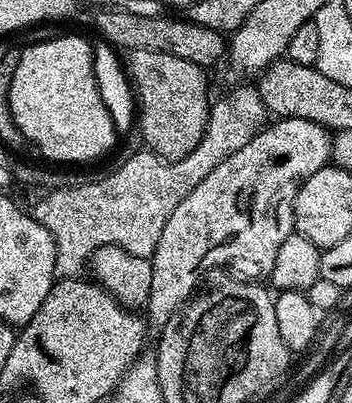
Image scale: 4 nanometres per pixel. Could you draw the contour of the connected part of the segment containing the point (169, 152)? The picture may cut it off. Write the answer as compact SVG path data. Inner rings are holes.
M135 50L127 56L127 75L135 93L139 131L148 151L163 160L178 160L191 154L204 138L209 121L211 95L206 69L184 58L175 58L175 54Z

